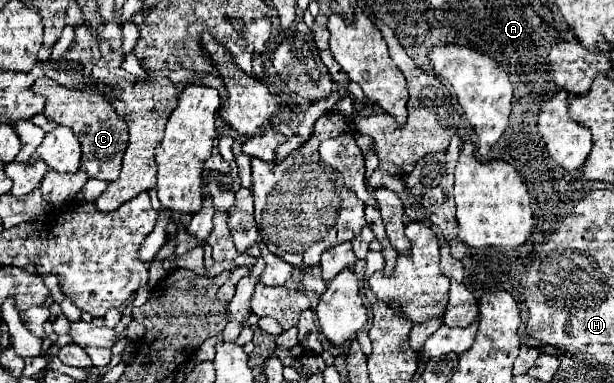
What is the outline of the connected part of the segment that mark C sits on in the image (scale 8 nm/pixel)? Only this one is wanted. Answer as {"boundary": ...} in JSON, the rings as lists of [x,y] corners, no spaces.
{"boundary":[[[46,76],[36,80],[32,90],[46,98],[46,108],[42,114],[48,120],[54,120],[60,126],[68,126],[74,130],[76,138],[82,144],[82,170],[90,178],[114,182],[120,176],[122,156],[128,148],[128,128],[126,128],[126,122],[114,112],[110,102],[102,94],[64,88]]]}

